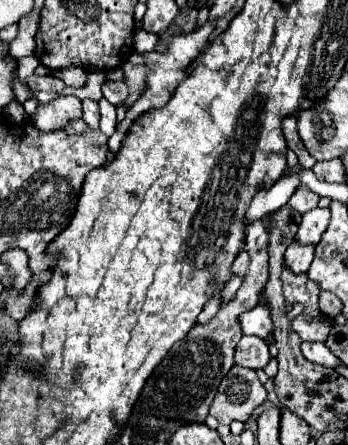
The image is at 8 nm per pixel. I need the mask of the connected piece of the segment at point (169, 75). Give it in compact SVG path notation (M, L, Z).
M205 22L205 26L201 26L199 30L193 30L191 34L185 34L185 36L177 36L173 42L171 42L171 46L169 46L169 50L163 54L163 56L157 56L155 51L145 52L143 54L143 59L147 66L151 66L151 72L149 72L149 76L147 76L147 90L145 90L145 94L127 110L127 116L125 116L125 120L117 126L117 132L107 140L107 148L109 148L109 152L117 152L119 150L119 146L121 146L121 140L123 140L123 136L127 134L127 128L133 124L133 120L135 118L139 118L143 112L147 112L147 110L153 110L153 108L161 108L161 106L165 106L167 104L167 100L169 100L169 96L175 92L175 88L177 88L177 84L179 84L179 80L183 80L185 78L185 66L191 62L191 60L195 60L197 58L197 54L199 54L199 50L207 44L207 38L209 38L209 34L211 34L211 30L215 28L215 24L213 22Z

